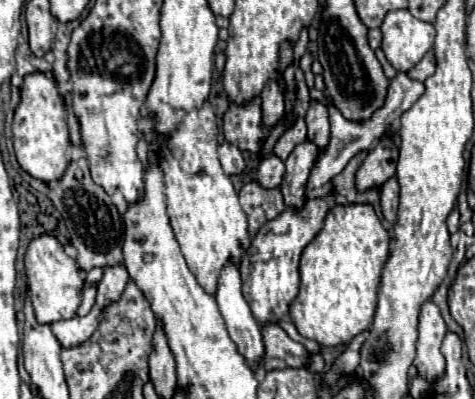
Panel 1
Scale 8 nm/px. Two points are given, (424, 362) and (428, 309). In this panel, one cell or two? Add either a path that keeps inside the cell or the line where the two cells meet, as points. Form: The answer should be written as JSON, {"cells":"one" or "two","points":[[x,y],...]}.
{"cells":"one","points":[[426,335]]}

